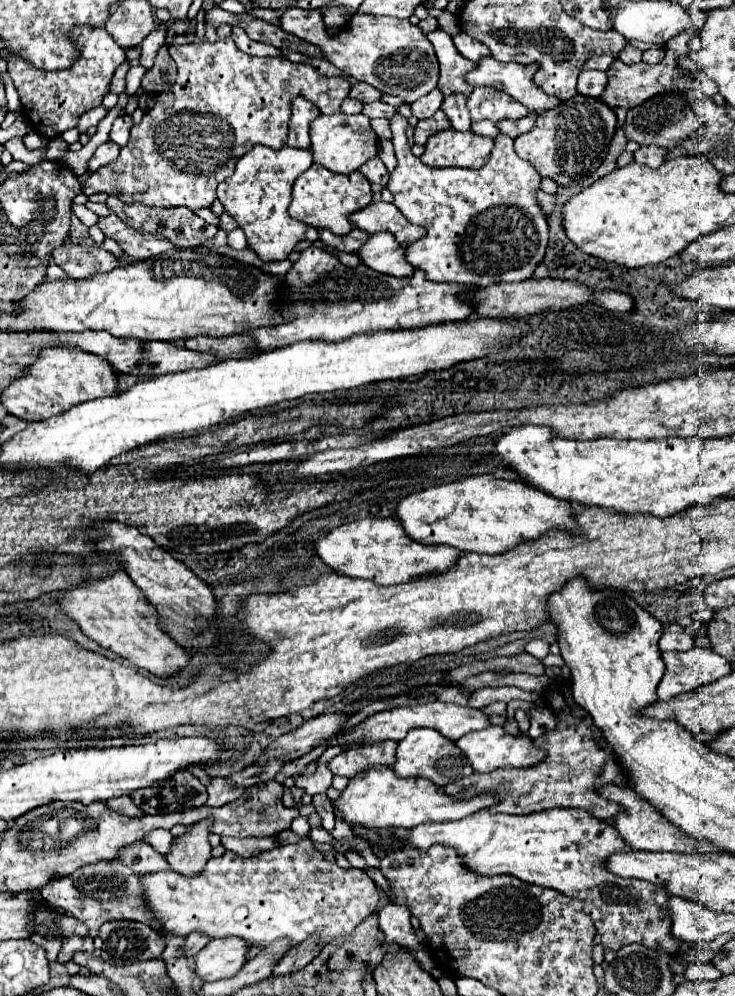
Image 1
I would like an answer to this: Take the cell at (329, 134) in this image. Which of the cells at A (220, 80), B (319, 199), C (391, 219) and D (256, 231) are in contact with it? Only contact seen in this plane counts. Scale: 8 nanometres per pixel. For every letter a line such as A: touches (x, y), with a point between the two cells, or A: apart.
A: touches (330, 114)
B: touches (332, 171)
C: apart
D: touches (311, 155)

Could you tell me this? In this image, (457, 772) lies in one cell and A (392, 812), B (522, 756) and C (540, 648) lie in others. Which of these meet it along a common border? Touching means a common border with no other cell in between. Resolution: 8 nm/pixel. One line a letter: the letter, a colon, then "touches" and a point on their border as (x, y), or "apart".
A: touches (416, 776)
B: touches (464, 755)
C: apart

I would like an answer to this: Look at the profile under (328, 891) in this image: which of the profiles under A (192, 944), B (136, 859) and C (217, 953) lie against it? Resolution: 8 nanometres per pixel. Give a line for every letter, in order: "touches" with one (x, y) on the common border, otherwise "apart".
A: touches (200, 932)
B: touches (156, 871)
C: touches (234, 936)

